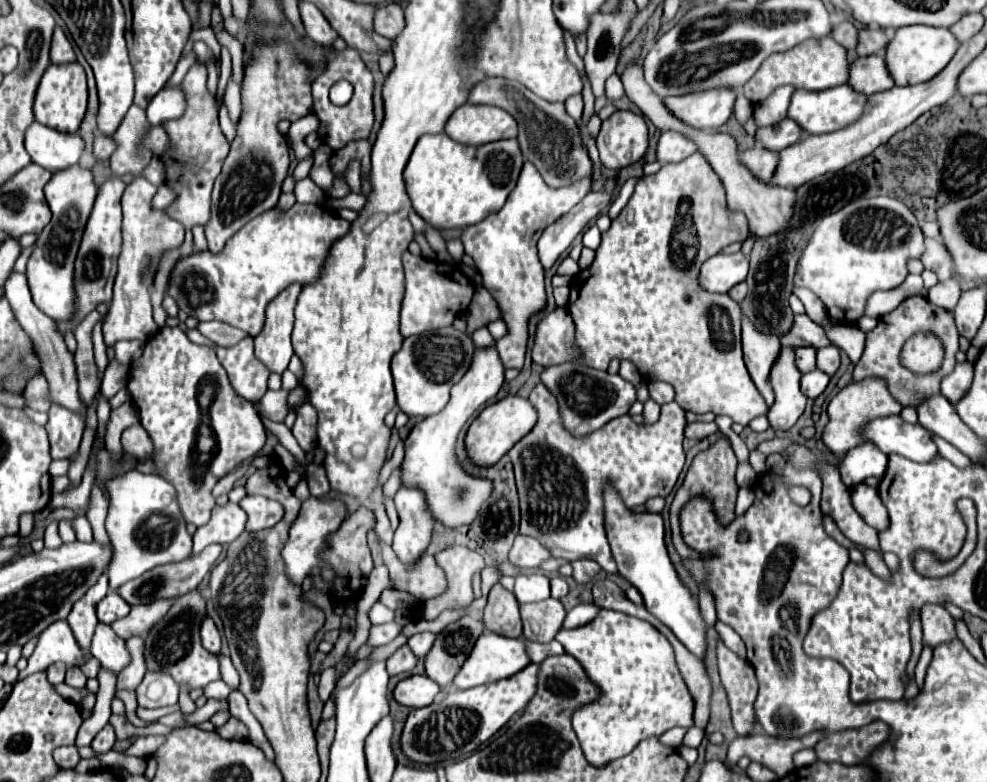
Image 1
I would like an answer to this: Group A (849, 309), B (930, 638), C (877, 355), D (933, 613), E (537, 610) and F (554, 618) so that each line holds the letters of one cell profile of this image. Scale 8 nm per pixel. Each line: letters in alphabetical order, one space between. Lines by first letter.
A
B D
C
E F

